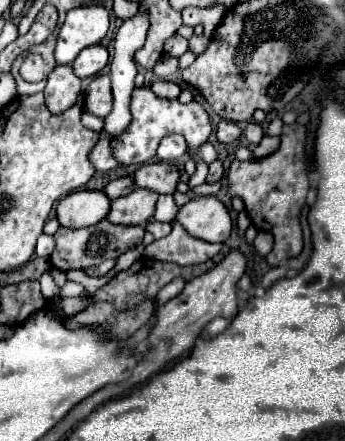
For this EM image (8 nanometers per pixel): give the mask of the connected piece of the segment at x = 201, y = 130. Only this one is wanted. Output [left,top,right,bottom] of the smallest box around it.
[111,86,213,190]

